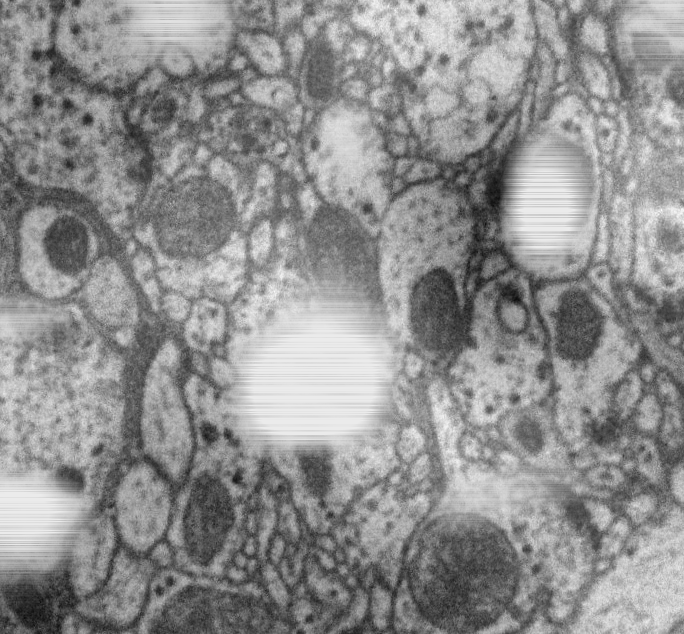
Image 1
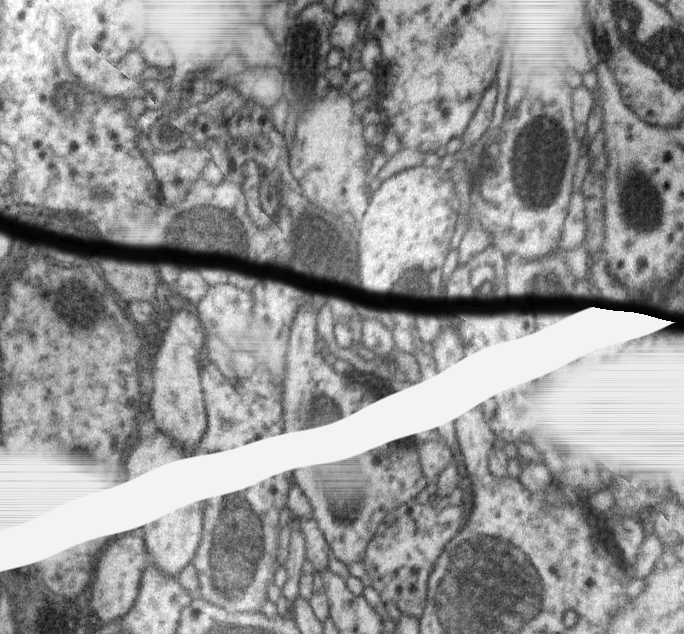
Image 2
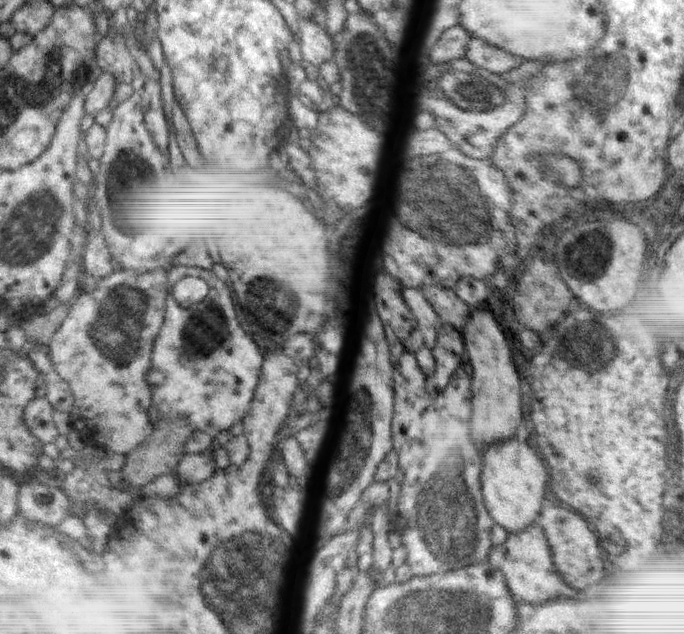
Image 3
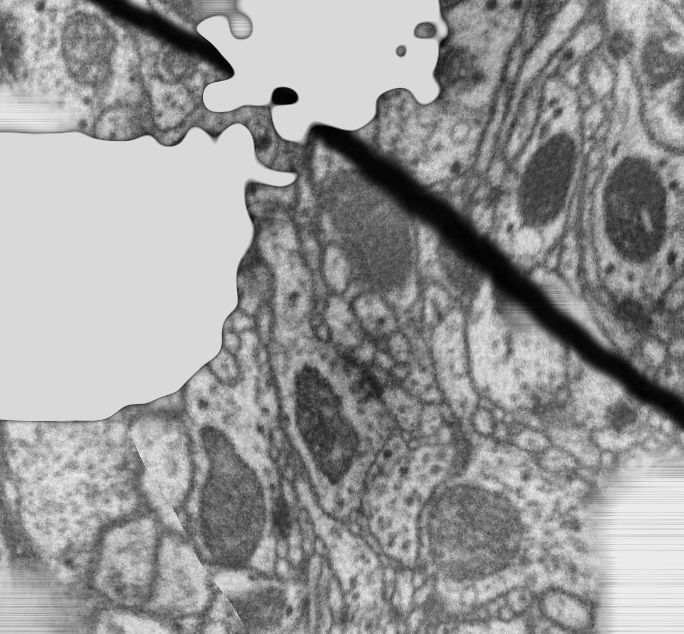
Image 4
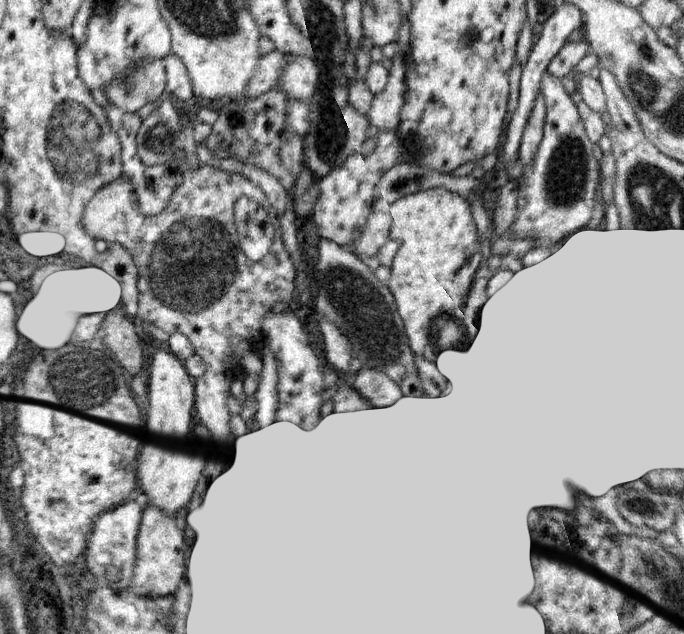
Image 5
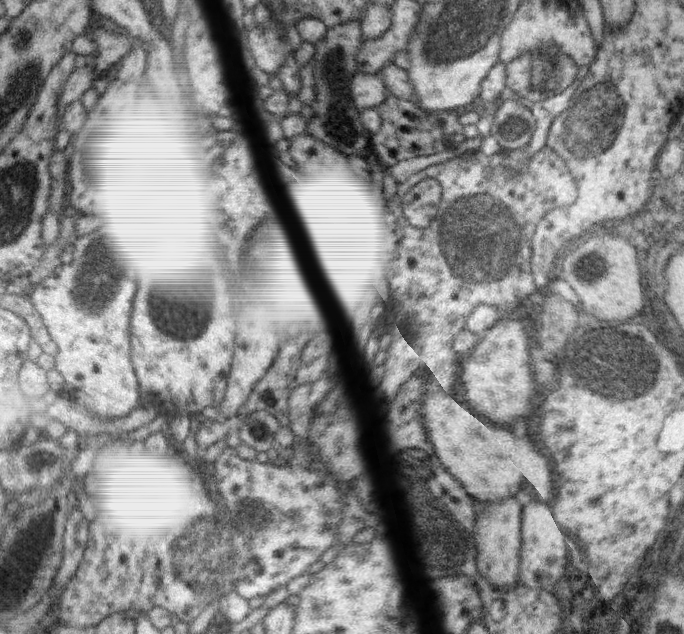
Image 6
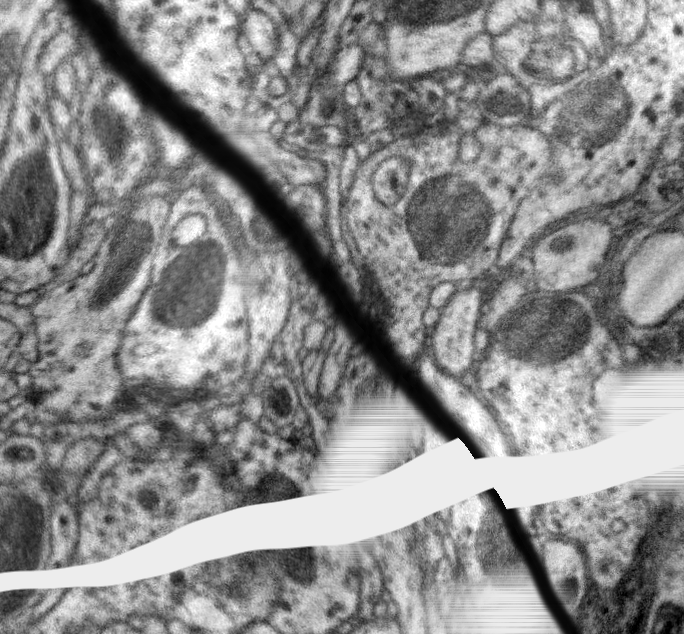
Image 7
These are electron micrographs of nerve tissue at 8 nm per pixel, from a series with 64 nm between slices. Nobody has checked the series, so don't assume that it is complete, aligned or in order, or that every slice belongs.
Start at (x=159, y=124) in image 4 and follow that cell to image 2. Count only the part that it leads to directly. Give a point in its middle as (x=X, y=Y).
(x=323, y=262)

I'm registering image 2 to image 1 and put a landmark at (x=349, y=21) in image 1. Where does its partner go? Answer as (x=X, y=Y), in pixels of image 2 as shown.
(x=330, y=9)

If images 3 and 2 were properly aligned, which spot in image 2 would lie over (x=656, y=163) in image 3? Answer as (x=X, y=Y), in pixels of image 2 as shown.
(x=24, y=175)

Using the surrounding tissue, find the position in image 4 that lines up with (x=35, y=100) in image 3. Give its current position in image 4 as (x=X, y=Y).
(x=664, y=73)

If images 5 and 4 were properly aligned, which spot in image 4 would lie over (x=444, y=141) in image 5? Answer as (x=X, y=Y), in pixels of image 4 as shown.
(x=426, y=158)

